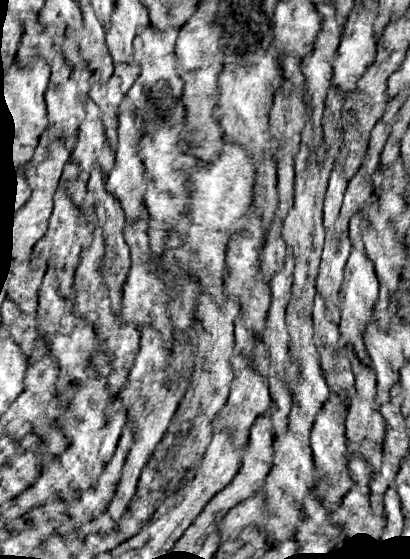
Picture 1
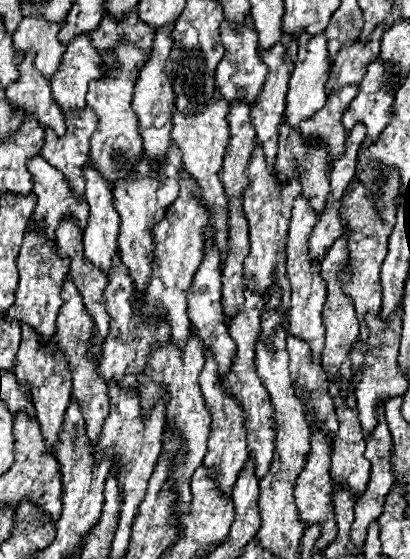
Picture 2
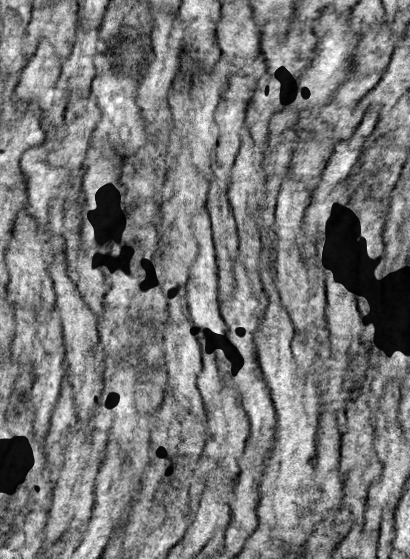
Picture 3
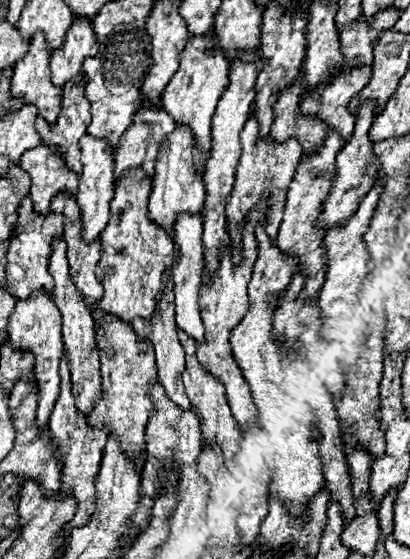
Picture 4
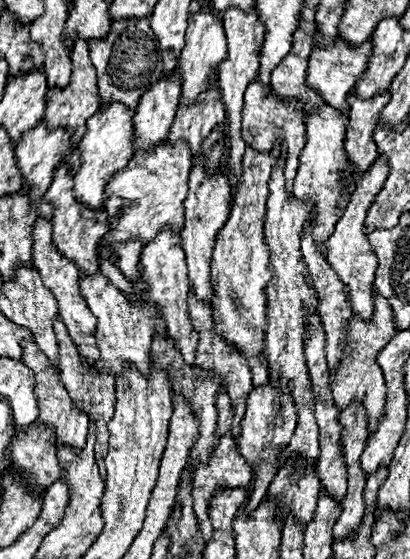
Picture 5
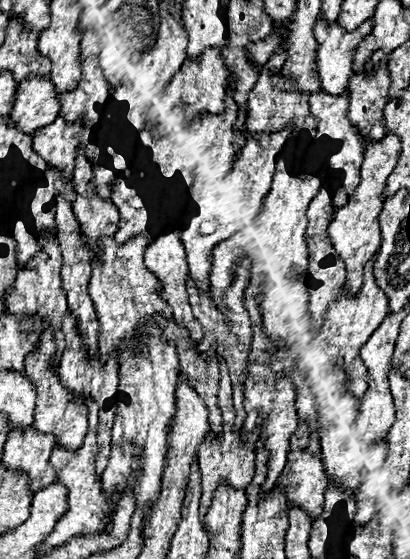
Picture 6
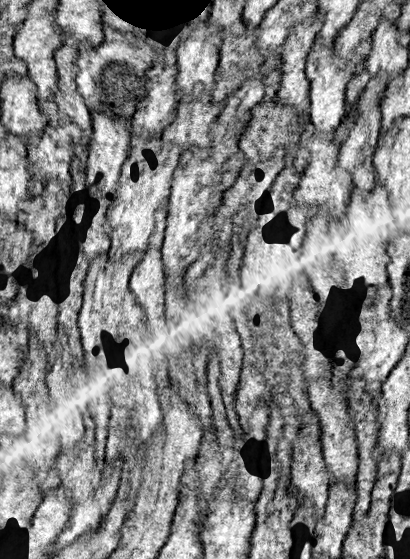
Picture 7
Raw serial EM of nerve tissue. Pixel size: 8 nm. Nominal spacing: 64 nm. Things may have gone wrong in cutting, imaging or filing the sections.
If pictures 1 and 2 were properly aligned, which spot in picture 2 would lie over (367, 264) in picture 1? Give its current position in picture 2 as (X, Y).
(345, 307)

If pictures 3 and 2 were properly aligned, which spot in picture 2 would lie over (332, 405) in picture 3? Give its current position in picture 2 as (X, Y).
(324, 400)

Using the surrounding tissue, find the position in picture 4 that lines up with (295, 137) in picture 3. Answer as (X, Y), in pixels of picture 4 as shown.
(298, 146)

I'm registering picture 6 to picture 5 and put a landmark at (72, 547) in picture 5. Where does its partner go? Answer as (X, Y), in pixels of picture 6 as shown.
(60, 556)

